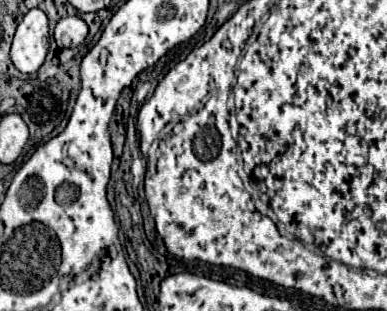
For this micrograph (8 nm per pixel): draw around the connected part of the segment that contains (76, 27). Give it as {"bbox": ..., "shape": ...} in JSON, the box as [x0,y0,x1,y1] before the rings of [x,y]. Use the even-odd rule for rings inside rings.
{"bbox":[55,17,89,47],"shape":[[[65,17],[55,27],[55,41],[59,47],[79,47],[89,33],[87,23],[81,17]]]}

